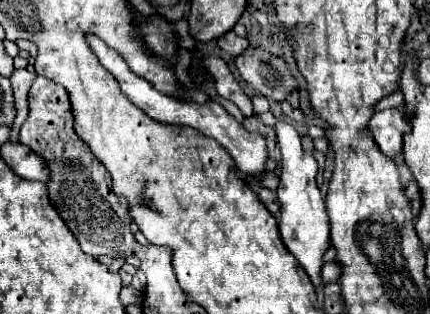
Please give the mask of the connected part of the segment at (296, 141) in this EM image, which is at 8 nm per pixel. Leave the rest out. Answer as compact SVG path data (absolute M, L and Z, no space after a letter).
M277 121L277 141L281 147L281 183L277 189L279 201L281 201L281 217L279 217L279 231L285 247L291 251L291 255L301 263L309 279L315 287L321 287L321 267L323 267L323 255L329 249L329 215L325 209L325 197L319 191L315 183L315 167L317 161L313 155L305 155L301 149L301 137L287 121Z

